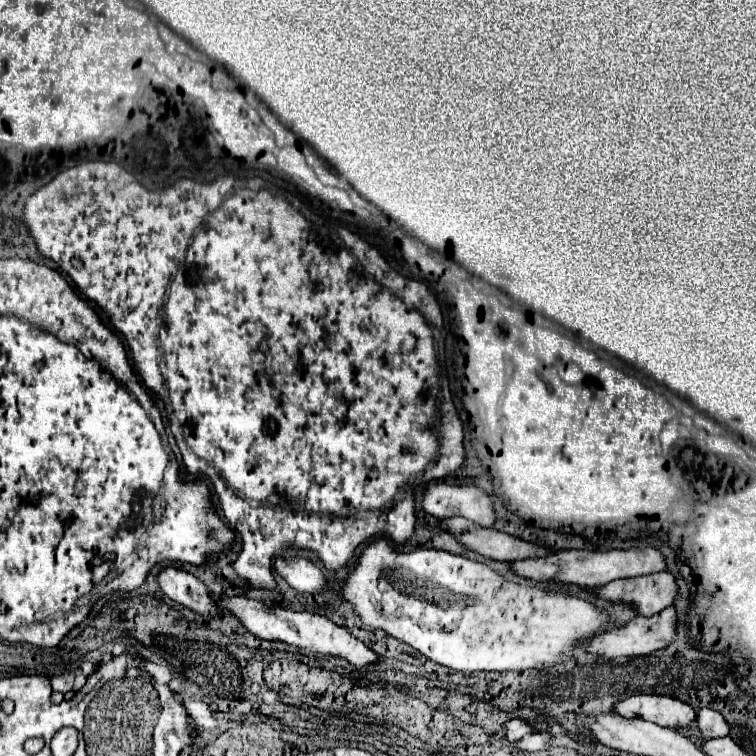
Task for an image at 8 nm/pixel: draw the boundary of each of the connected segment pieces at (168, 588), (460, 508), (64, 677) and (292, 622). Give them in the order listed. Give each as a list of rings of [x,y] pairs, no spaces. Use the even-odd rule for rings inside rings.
[[[172,566],[164,568],[158,576],[158,584],[170,600],[190,608],[196,614],[216,618],[220,612],[218,602],[212,598],[212,594],[202,584],[202,580],[198,580],[196,576],[184,572],[184,570],[178,570]]]
[[[430,482],[424,490],[422,510],[434,518],[462,516],[480,526],[494,524],[492,502],[476,486],[450,486],[442,482]]]
[[[66,672],[66,674],[60,674],[60,676],[54,676],[52,678],[52,688],[56,692],[66,694],[66,692],[72,690],[72,682],[74,682],[74,674],[72,672]]]
[[[244,596],[224,598],[224,600],[220,600],[220,606],[228,608],[246,626],[248,632],[252,632],[254,636],[258,636],[262,640],[278,640],[278,642],[284,642],[290,646],[310,650],[312,654],[340,656],[344,660],[348,660],[350,664],[354,664],[356,668],[376,664],[380,660],[376,656],[376,652],[372,652],[362,640],[354,638],[346,628],[336,626],[332,620],[328,620],[324,616],[310,614],[310,612],[294,612],[294,610],[286,610],[286,608],[276,608],[276,606],[266,606],[262,602],[256,602],[256,600],[244,598]]]

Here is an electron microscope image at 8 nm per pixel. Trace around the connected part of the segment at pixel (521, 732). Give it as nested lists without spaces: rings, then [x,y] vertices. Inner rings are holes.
[[[512,718],[512,720],[508,720],[508,722],[504,724],[502,736],[504,736],[506,740],[510,740],[510,742],[516,742],[516,740],[520,740],[522,736],[532,734],[532,732],[534,732],[534,730],[532,730],[530,724],[526,724],[526,722],[520,720],[520,718]]]

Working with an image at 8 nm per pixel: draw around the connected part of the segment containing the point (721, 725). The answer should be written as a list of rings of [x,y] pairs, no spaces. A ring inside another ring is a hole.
[[[700,708],[696,712],[696,726],[704,738],[722,738],[728,736],[728,722],[720,712],[712,708]]]

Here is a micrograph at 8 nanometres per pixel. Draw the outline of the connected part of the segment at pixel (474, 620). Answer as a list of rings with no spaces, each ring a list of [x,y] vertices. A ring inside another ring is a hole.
[[[386,536],[376,538],[362,550],[356,568],[350,570],[340,586],[340,598],[354,608],[356,618],[366,628],[382,630],[428,660],[462,672],[548,668],[558,662],[568,662],[574,646],[610,628],[606,610],[578,596],[506,582],[490,566],[444,550],[416,548],[398,552],[390,546]]]

